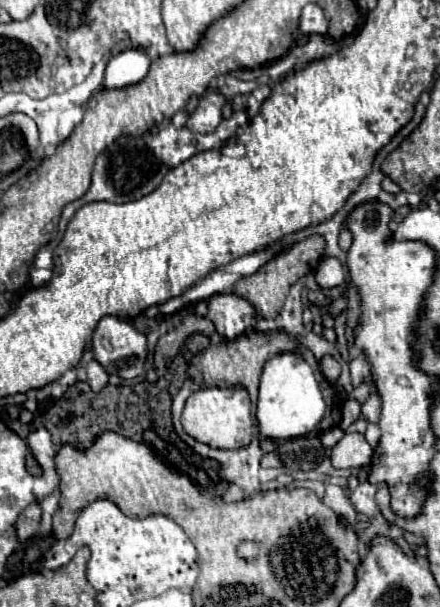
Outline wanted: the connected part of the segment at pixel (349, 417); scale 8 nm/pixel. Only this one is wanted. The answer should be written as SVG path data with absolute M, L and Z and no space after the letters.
M349 399L349 401L345 401L345 405L343 405L343 419L341 419L339 427L345 431L345 429L347 429L351 423L355 423L359 417L361 417L361 405L359 405L355 399Z

